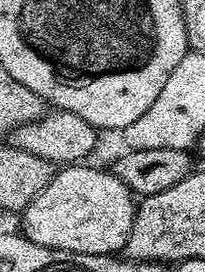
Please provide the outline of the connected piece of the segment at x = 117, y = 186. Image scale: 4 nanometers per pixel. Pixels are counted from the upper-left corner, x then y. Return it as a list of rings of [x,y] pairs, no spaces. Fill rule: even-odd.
[[[74,163],[58,168],[53,174],[51,183],[31,199],[31,203],[20,214],[20,232],[31,243],[39,243],[43,247],[62,249],[83,255],[117,255],[124,250],[129,232],[133,226],[135,197],[121,180],[108,168],[92,169],[89,163]]]

